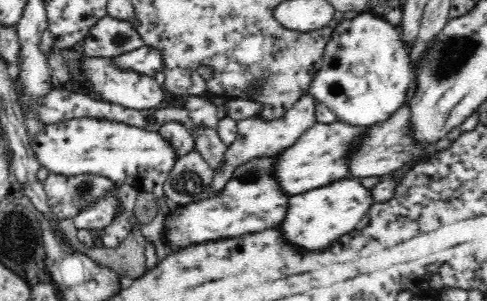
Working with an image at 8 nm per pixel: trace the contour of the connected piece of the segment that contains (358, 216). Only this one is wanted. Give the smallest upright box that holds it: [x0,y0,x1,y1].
[279,177,374,252]

